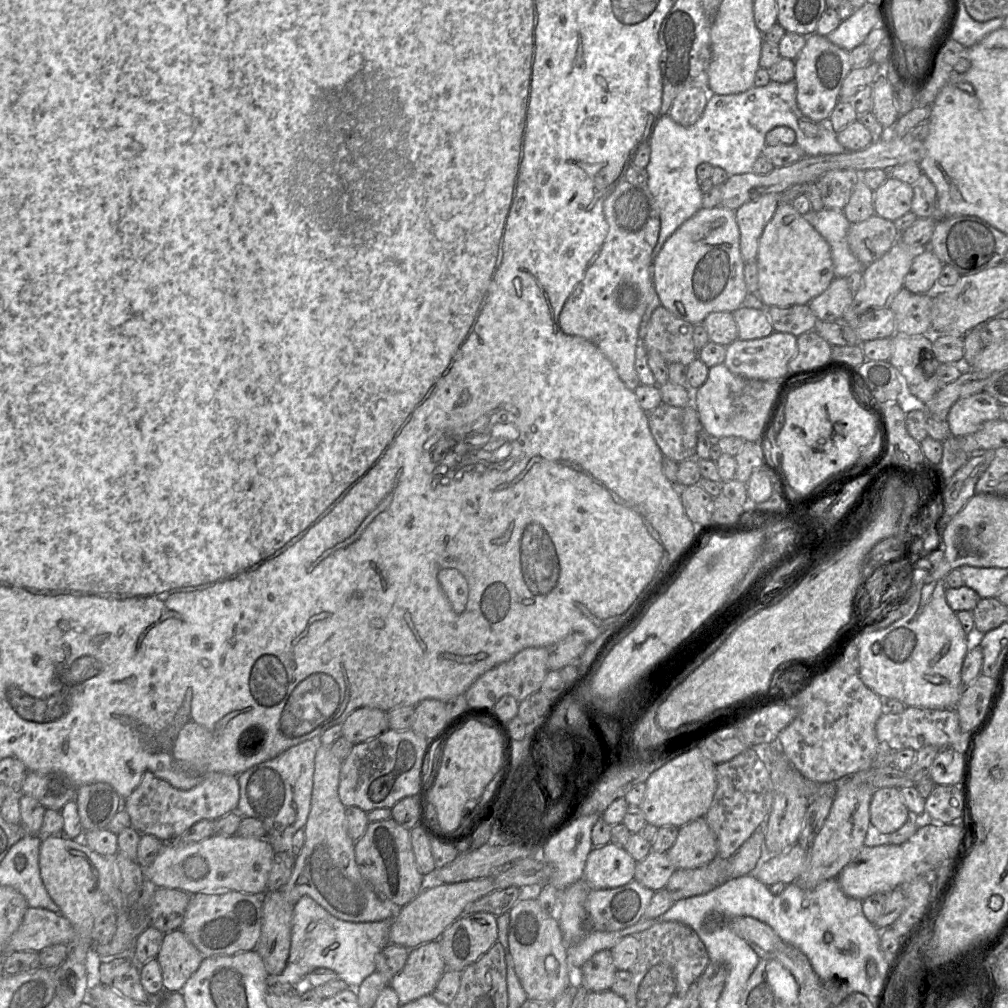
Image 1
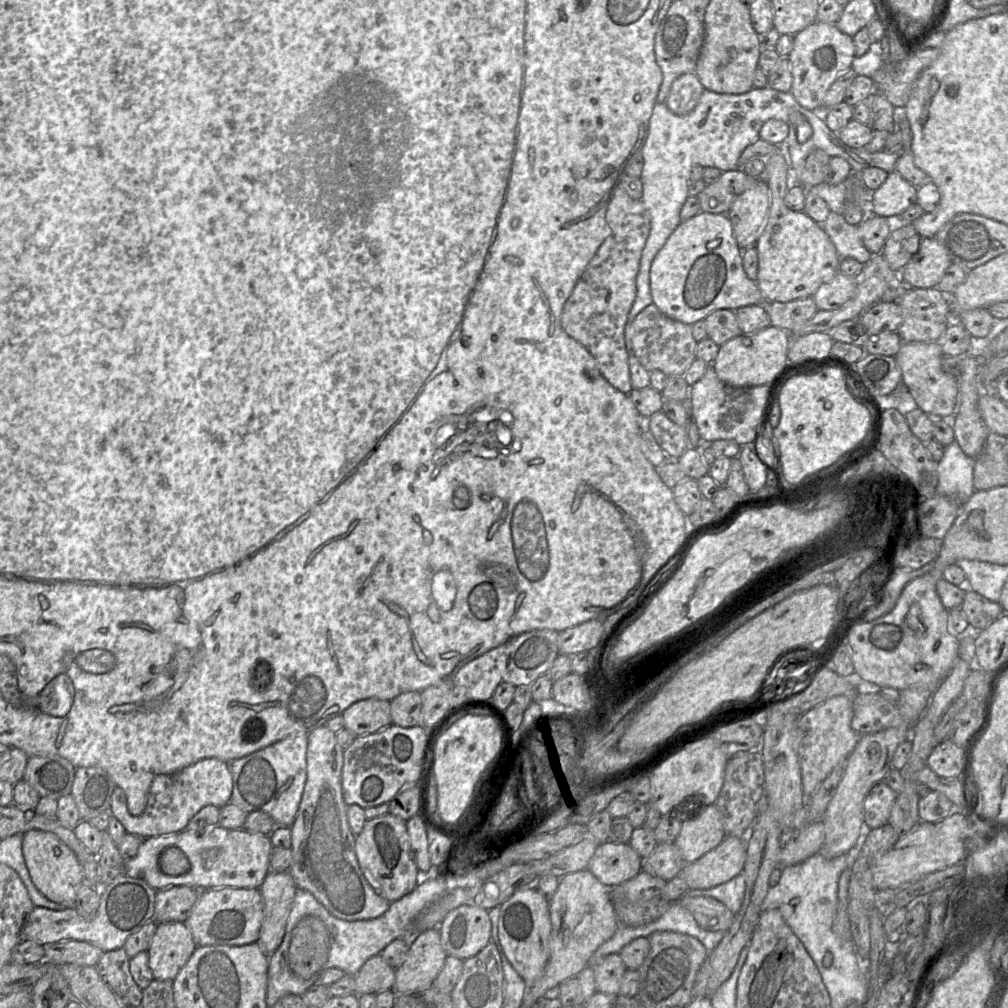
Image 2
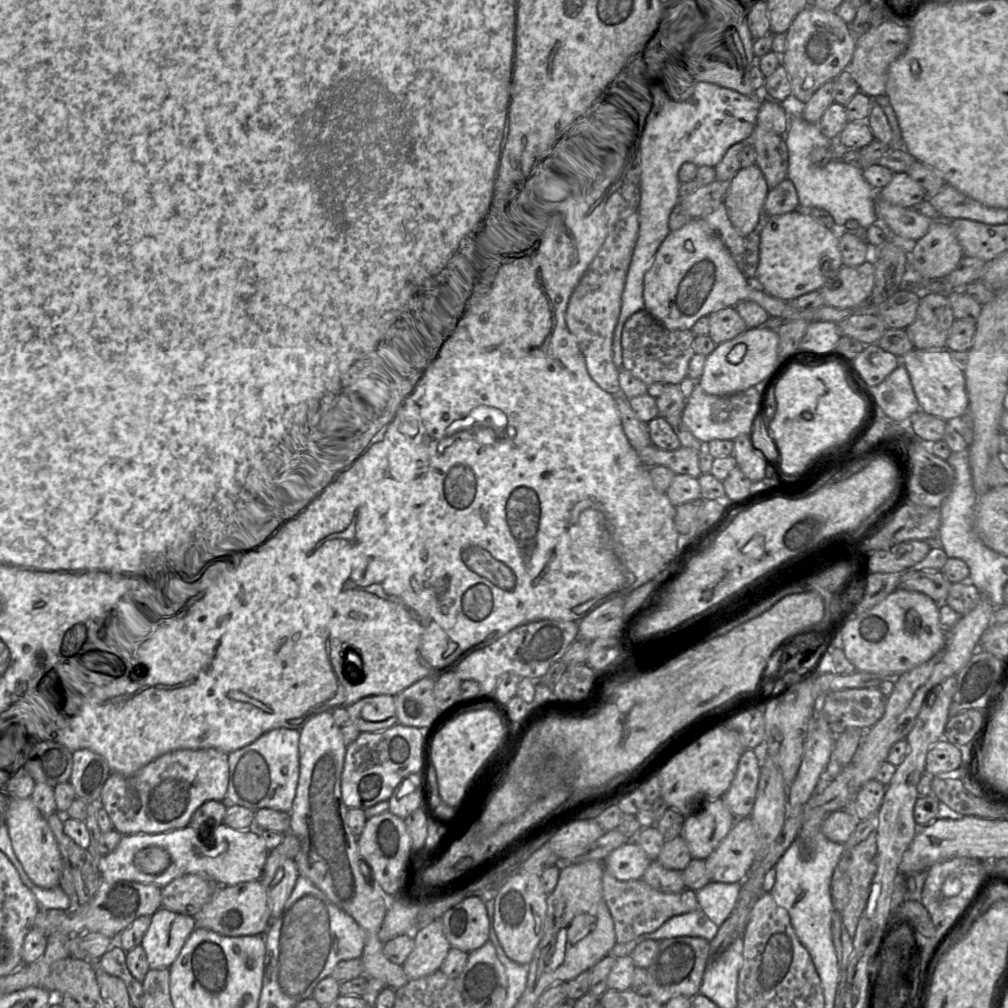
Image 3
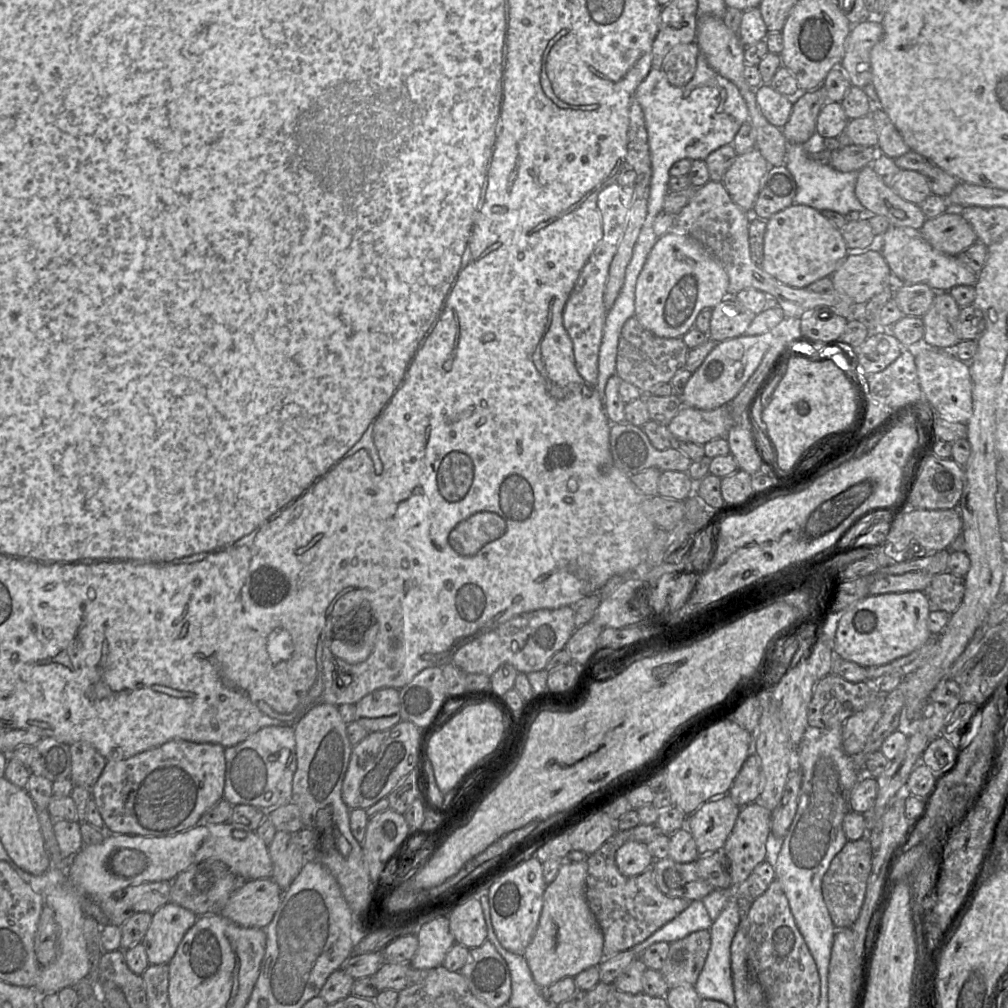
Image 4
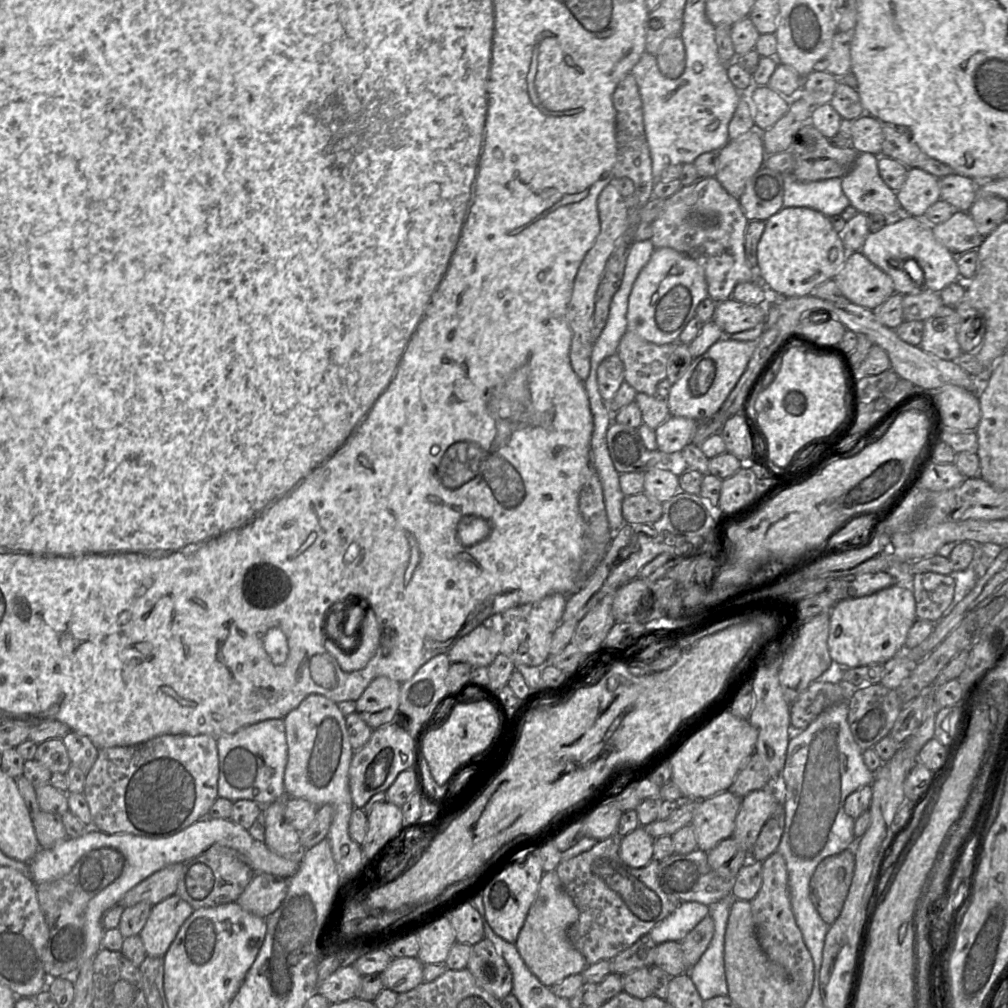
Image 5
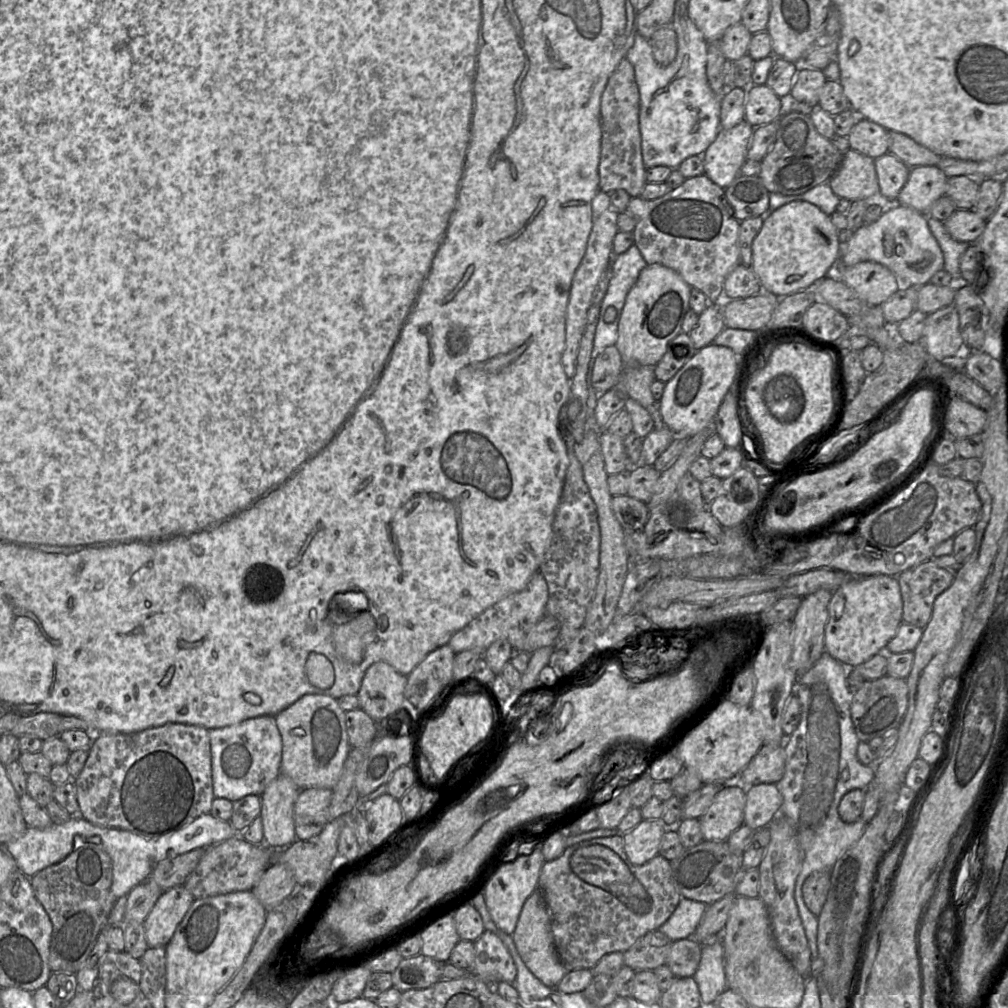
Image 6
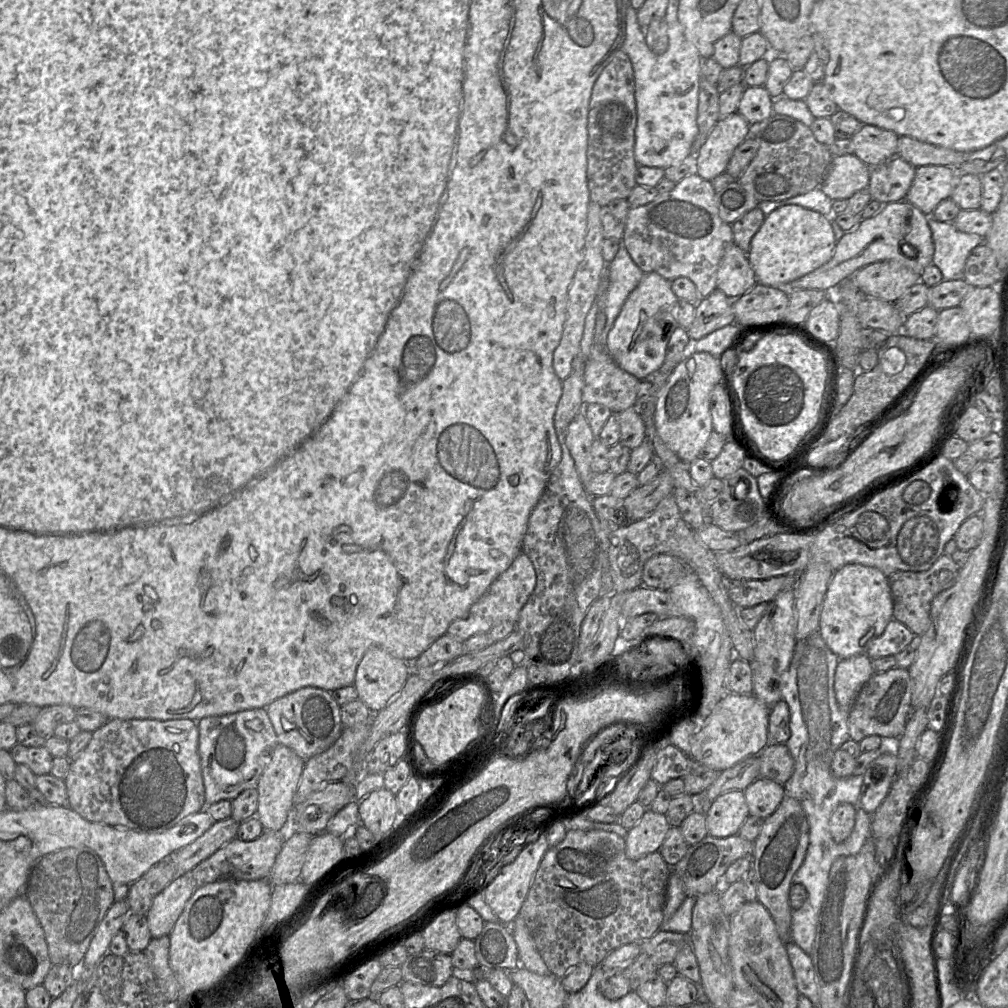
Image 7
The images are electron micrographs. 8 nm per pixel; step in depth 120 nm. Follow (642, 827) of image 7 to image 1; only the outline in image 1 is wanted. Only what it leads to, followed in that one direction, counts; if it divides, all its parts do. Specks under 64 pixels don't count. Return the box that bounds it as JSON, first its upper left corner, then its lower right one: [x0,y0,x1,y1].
[583,842,637,889]

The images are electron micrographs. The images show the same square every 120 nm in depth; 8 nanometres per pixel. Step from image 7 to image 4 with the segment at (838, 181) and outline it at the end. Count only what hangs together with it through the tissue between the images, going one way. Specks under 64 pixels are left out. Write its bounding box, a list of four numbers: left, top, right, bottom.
[854,165,926,231]

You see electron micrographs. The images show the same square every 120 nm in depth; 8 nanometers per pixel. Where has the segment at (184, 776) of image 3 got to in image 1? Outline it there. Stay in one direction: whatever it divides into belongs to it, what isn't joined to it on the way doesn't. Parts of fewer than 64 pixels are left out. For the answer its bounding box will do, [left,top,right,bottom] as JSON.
[122,772,239,843]

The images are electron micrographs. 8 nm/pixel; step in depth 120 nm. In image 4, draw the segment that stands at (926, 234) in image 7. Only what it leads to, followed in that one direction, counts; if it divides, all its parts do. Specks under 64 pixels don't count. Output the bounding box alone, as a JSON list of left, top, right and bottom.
[876,227,977,293]

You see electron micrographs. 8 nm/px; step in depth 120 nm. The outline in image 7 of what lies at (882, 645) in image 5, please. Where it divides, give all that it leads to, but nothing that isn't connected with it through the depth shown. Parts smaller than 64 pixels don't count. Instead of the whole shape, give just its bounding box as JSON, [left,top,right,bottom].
[819,564,893,659]

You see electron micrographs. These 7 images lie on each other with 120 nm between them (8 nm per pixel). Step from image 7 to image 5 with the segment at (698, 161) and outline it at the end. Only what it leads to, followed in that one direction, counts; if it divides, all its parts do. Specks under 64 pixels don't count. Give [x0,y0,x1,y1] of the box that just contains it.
[715,129,766,200]

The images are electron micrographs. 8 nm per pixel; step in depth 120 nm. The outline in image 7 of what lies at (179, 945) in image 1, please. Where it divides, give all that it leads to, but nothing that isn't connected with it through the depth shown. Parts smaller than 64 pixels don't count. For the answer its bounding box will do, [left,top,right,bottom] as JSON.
[146,871,196,938]

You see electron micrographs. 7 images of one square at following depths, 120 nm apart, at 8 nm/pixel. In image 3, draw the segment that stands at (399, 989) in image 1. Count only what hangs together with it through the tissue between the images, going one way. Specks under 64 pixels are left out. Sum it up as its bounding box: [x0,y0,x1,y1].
[402,920,451,979]

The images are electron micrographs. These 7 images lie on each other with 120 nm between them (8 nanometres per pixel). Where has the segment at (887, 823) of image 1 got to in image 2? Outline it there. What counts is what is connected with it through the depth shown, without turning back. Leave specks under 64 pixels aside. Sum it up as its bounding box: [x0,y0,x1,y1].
[864,781,897,829]

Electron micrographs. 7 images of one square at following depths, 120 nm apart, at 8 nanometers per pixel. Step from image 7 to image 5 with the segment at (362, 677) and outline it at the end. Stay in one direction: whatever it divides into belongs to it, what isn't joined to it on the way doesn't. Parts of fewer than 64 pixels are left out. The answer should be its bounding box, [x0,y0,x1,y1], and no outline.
[356,676,401,730]

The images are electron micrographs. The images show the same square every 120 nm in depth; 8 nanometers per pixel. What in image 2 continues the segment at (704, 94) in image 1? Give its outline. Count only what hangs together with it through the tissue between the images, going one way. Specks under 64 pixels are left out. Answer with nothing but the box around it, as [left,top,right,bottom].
[665,72,704,116]

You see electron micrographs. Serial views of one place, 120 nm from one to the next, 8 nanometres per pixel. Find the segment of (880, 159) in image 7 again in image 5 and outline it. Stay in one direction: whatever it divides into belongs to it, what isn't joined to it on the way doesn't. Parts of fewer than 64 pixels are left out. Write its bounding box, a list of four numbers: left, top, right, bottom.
[851,113,883,156]

